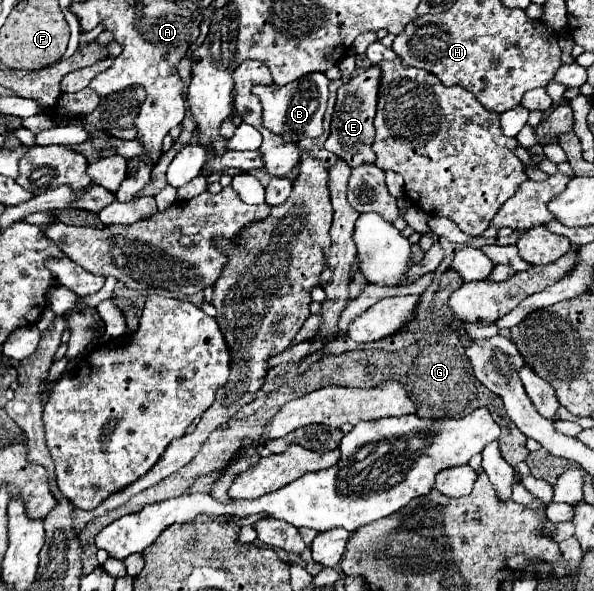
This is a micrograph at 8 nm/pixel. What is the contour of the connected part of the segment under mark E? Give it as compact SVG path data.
M372 65L364 73L352 77L338 89L338 99L332 115L332 133L326 139L324 147L344 159L350 167L358 167L360 163L374 163L372 139L374 139L374 115L378 103L378 85L380 85L380 67Z

